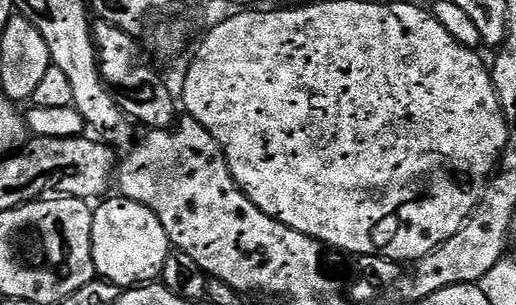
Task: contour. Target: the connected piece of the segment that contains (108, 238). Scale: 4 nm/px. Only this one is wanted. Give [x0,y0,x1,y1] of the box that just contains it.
[92,197,170,289]

